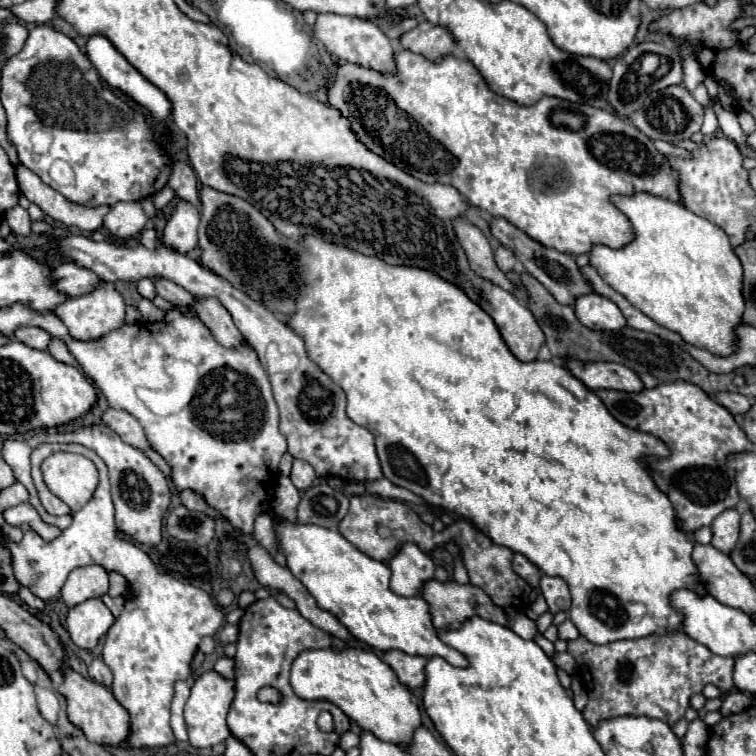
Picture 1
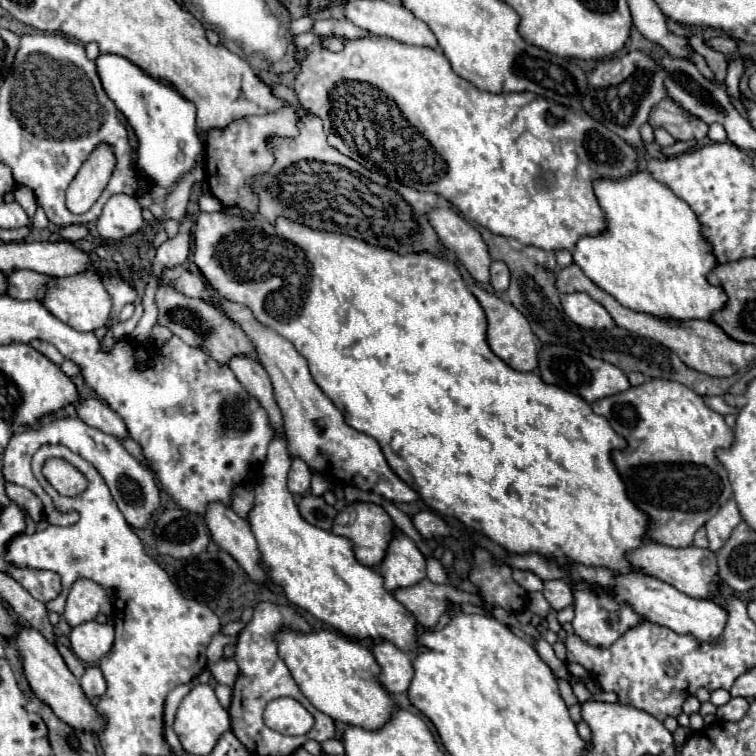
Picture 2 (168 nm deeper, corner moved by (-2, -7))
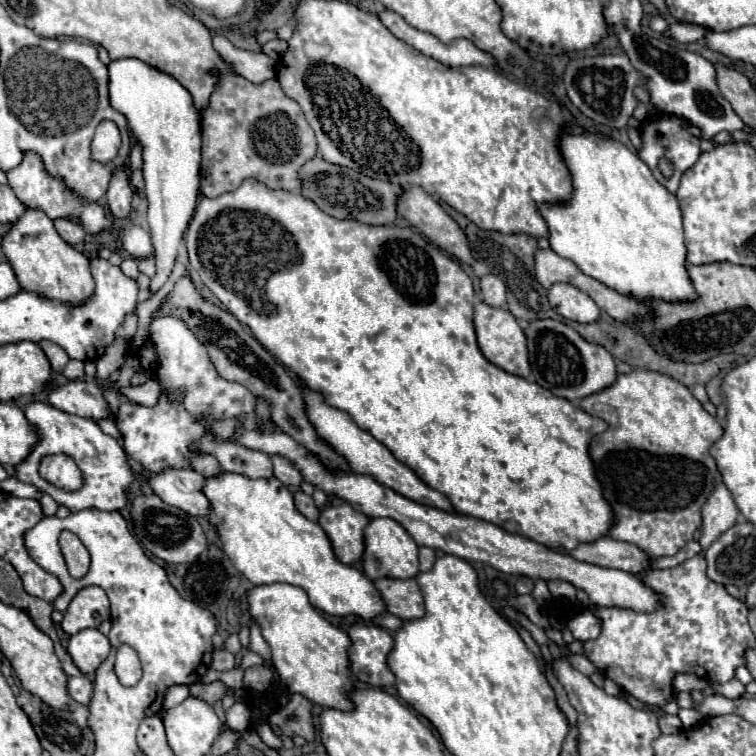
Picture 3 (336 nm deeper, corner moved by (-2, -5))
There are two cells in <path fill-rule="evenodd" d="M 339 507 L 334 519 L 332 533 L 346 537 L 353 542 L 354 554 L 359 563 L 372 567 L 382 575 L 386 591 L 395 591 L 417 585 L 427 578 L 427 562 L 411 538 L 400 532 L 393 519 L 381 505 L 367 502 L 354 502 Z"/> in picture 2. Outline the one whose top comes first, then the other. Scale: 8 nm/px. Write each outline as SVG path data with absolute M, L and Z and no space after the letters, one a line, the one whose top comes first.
M354 502L343 506L345 509L342 509L342 506L339 507L338 515L334 519L332 533L353 542L354 554L359 563L366 567L378 568L385 559L387 548L398 530L393 519L381 505L376 503Z
M397 530L387 548L385 559L376 571L382 575L386 591L417 585L427 578L427 562L411 538Z

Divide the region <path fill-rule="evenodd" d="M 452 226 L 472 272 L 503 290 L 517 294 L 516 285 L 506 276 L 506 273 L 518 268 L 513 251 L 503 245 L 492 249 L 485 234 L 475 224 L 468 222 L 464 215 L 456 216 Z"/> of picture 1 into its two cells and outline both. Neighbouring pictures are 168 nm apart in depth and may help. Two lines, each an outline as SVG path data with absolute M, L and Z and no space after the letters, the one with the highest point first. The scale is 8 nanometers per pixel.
M464 215L456 216L452 221L452 226L459 244L465 251L472 272L503 290L517 294L516 285L508 279L506 273L497 267L494 249L490 246L485 234L475 224L468 222Z
M500 245L494 249L494 259L497 267L500 268L503 273L508 273L518 268L515 254L513 254L513 251L507 248L507 246Z

